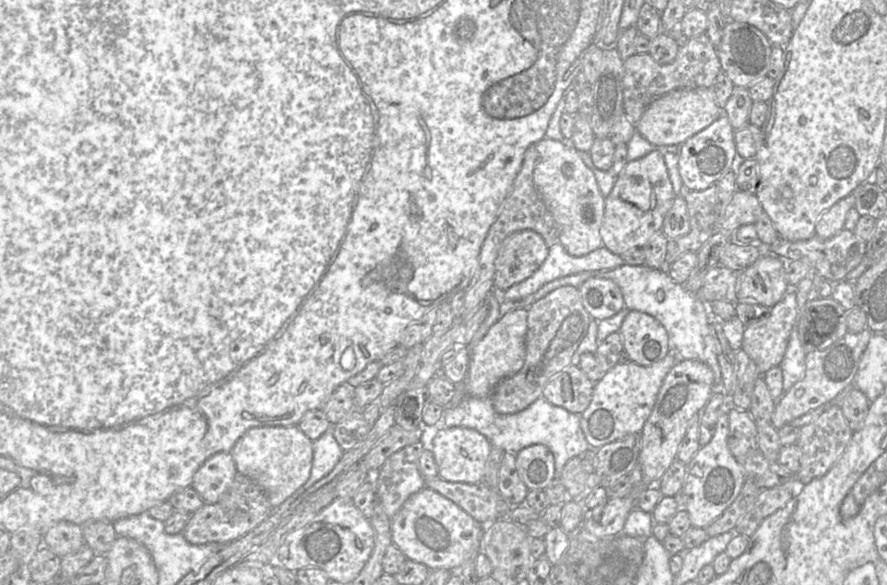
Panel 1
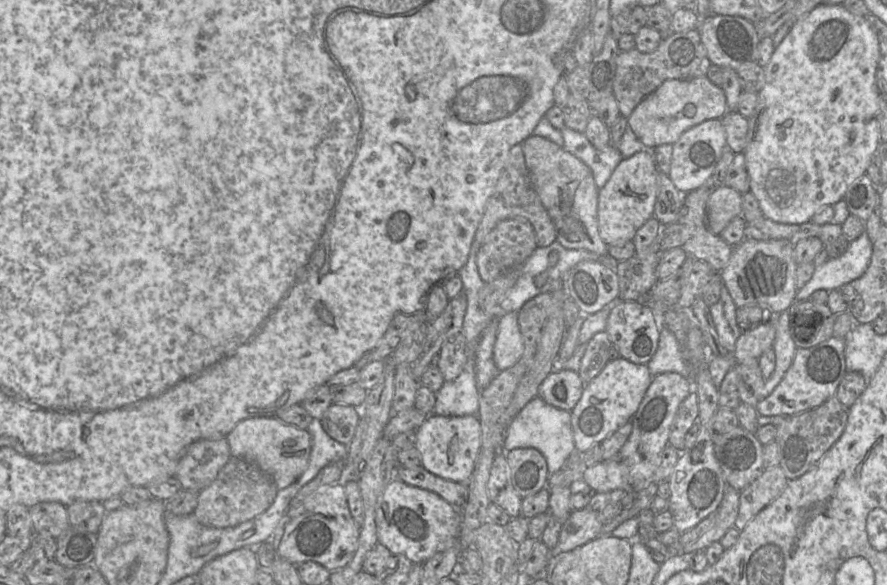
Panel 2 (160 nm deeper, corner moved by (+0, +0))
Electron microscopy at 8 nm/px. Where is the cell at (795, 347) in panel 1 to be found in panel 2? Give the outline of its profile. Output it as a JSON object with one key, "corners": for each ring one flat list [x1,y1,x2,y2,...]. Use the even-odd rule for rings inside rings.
{"corners":[[787,311,774,315,776,331,772,349,775,353,776,362,772,375,765,380,762,398,770,395,781,381,785,372,790,367,797,349,790,335,788,319,789,315]]}

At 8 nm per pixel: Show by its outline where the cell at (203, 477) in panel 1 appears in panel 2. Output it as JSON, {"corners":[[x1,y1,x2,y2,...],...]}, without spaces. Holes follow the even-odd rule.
{"corners":[[226,437,193,442,180,458,175,477,184,490,200,492,211,484,230,459]]}

